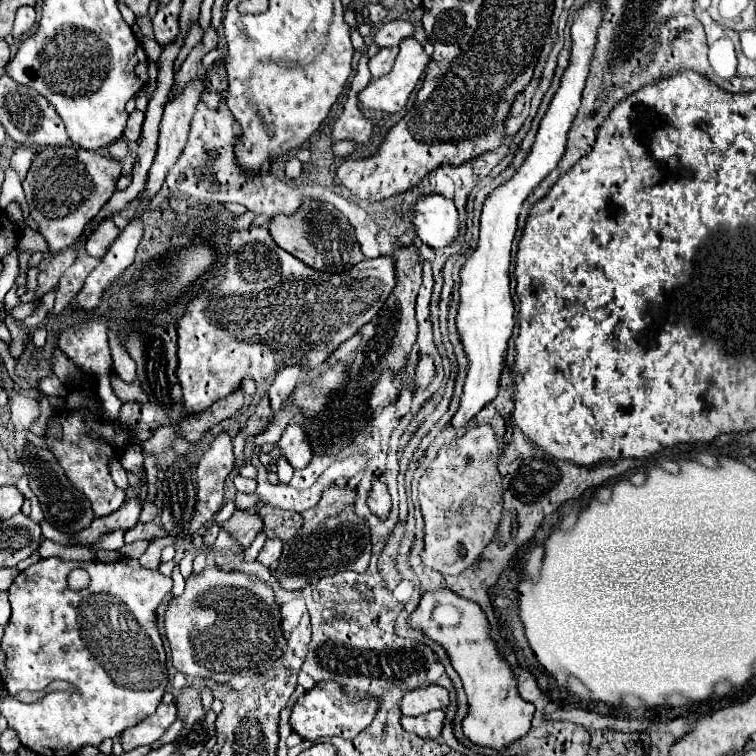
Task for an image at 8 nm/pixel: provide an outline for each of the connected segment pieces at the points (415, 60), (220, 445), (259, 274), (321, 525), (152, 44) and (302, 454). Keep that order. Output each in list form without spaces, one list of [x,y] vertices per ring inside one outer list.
[[[413,36],[403,38],[401,44],[399,44],[399,54],[397,54],[397,58],[395,58],[393,70],[391,70],[389,74],[385,74],[383,78],[371,80],[369,86],[359,92],[359,106],[369,108],[369,110],[387,112],[387,114],[399,112],[399,110],[407,104],[409,94],[411,94],[413,88],[417,86],[417,82],[419,82],[419,78],[423,76],[423,72],[425,72],[425,68],[429,66],[429,62],[431,62],[431,56],[425,54],[421,42],[417,42]]]
[[[219,434],[197,466],[197,514],[191,532],[199,530],[224,504],[225,478],[235,468],[235,456],[229,434]]]
[[[249,226],[247,230],[235,230],[235,232],[231,232],[229,234],[229,246],[227,246],[227,260],[225,260],[225,264],[221,264],[213,276],[205,278],[203,290],[189,302],[185,316],[177,324],[177,336],[179,336],[179,370],[177,370],[177,376],[179,376],[179,382],[183,386],[185,416],[199,414],[205,408],[209,408],[215,400],[225,398],[227,394],[231,394],[233,390],[237,390],[239,384],[241,384],[241,380],[247,374],[253,376],[253,380],[259,384],[269,374],[277,372],[279,368],[291,366],[291,364],[301,364],[301,366],[309,366],[309,368],[319,366],[321,362],[325,362],[329,358],[329,354],[343,340],[351,338],[363,324],[367,324],[381,310],[381,306],[385,304],[387,296],[393,290],[393,284],[397,284],[397,274],[395,274],[395,268],[393,268],[393,258],[389,258],[389,256],[379,256],[379,258],[373,258],[373,260],[363,260],[363,262],[355,264],[351,270],[347,270],[343,274],[313,272],[313,268],[307,268],[301,260],[297,260],[289,252],[285,252],[283,248],[277,248],[277,244],[273,244],[273,238],[269,236],[269,230],[265,226]]]
[[[333,484],[323,492],[315,508],[301,512],[303,526],[299,528],[297,536],[293,536],[293,540],[285,542],[279,566],[275,570],[285,590],[305,588],[307,584],[313,584],[327,574],[337,574],[345,570],[365,572],[371,558],[371,534],[367,522],[355,514],[355,500],[355,488],[349,488],[347,484]]]
[[[143,36],[140,40],[149,62],[157,62],[162,52],[162,47],[154,40]]]
[[[289,424],[277,444],[293,468],[305,468],[313,458],[313,448],[305,440],[305,428],[299,424]]]

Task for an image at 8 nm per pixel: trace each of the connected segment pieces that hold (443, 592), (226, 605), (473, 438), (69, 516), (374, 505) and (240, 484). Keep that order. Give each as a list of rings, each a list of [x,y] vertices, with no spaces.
[[[449,588],[425,592],[409,622],[413,628],[421,628],[431,640],[447,650],[453,668],[461,676],[469,702],[469,712],[463,720],[463,734],[473,744],[501,750],[527,734],[535,706],[519,696],[517,676],[491,638],[487,616],[481,612],[477,602],[455,596],[455,592],[449,592]]]
[[[215,562],[199,574],[191,572],[185,592],[165,612],[165,634],[179,672],[215,682],[267,672],[287,644],[273,588],[253,574],[225,572]]]
[[[475,426],[461,438],[443,446],[419,482],[419,504],[425,518],[423,562],[441,574],[461,574],[489,544],[501,518],[501,476],[497,472],[499,448],[491,426]]]
[[[27,444],[25,456],[23,456],[23,466],[25,466],[25,474],[29,478],[29,486],[35,492],[35,496],[39,498],[41,510],[45,512],[45,520],[51,526],[55,526],[57,530],[61,530],[65,534],[69,534],[69,530],[75,534],[75,532],[81,532],[83,528],[89,528],[89,524],[95,518],[89,500],[69,484],[63,468],[59,466],[57,458],[49,450],[41,450],[33,444]]]
[[[375,480],[373,482],[373,488],[371,488],[371,494],[367,498],[367,504],[371,508],[371,512],[375,516],[379,516],[381,520],[385,520],[389,516],[389,510],[391,510],[391,496],[387,492],[387,486],[385,482],[381,480]]]
[[[237,476],[233,482],[235,482],[235,488],[237,488],[237,492],[245,492],[245,494],[251,494],[251,492],[255,492],[255,488],[257,488],[257,482],[255,482],[255,480],[251,480],[251,478],[243,478],[243,476]]]

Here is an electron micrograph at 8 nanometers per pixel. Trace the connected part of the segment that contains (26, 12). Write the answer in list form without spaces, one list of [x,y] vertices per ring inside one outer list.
[[[21,6],[17,10],[17,18],[15,18],[15,26],[13,26],[13,36],[19,38],[19,36],[27,34],[33,28],[35,20],[37,20],[35,8],[33,6]]]

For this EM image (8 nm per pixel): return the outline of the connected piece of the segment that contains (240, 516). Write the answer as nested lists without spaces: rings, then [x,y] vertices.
[[[249,508],[249,510],[235,510],[235,514],[227,522],[223,522],[223,528],[229,530],[243,548],[249,548],[251,542],[261,532],[263,524],[261,524],[261,516],[257,516],[257,512]]]

